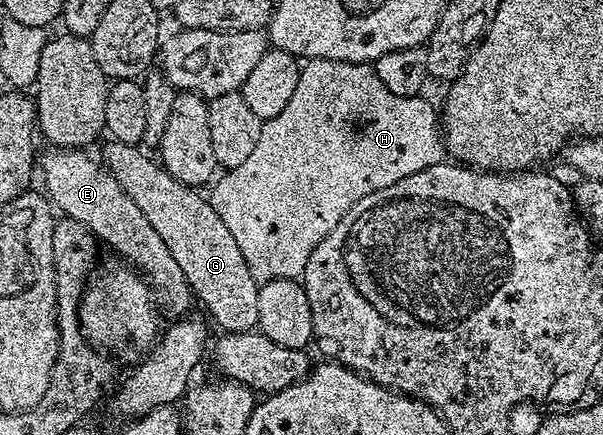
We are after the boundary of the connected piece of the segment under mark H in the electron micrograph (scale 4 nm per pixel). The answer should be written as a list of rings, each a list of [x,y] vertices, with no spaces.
[[[309,60],[302,67],[299,82],[295,82],[291,102],[283,106],[283,114],[275,114],[275,118],[262,123],[255,151],[237,169],[216,177],[211,203],[215,214],[219,214],[227,230],[231,230],[258,285],[272,280],[292,280],[304,277],[315,246],[339,226],[343,214],[347,214],[359,198],[395,186],[399,178],[419,174],[419,170],[427,170],[427,166],[442,163],[446,156],[438,109],[433,109],[425,98],[391,94],[391,90],[379,82],[373,64]]]

